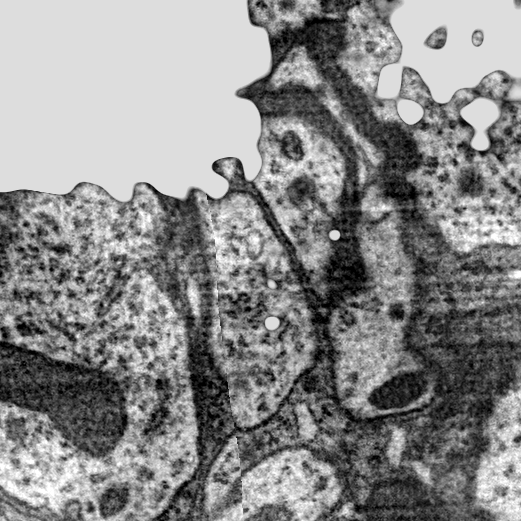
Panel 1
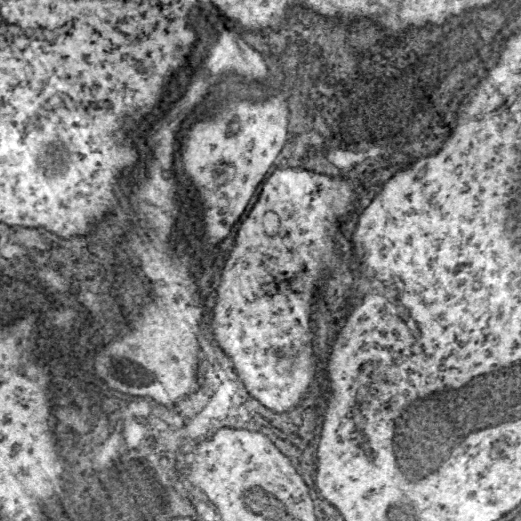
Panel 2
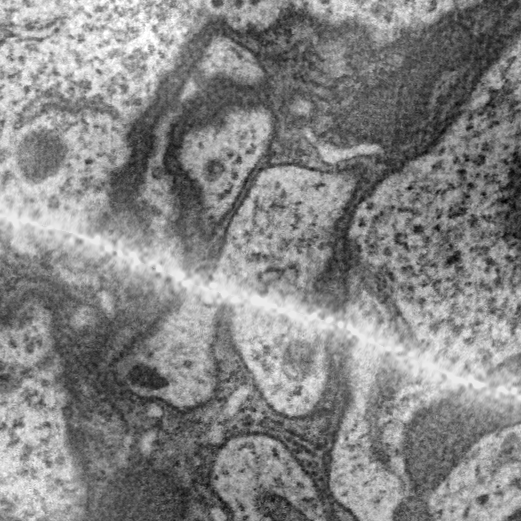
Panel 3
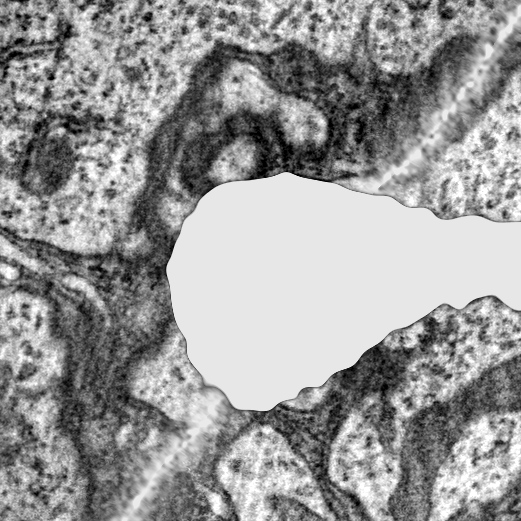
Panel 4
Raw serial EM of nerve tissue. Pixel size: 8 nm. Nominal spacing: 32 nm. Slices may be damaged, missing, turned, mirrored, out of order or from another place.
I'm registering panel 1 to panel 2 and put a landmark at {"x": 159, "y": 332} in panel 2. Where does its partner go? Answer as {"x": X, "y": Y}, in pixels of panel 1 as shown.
{"x": 365, "y": 353}

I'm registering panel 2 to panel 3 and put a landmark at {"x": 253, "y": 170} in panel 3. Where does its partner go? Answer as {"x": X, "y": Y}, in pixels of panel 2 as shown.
{"x": 264, "y": 173}

